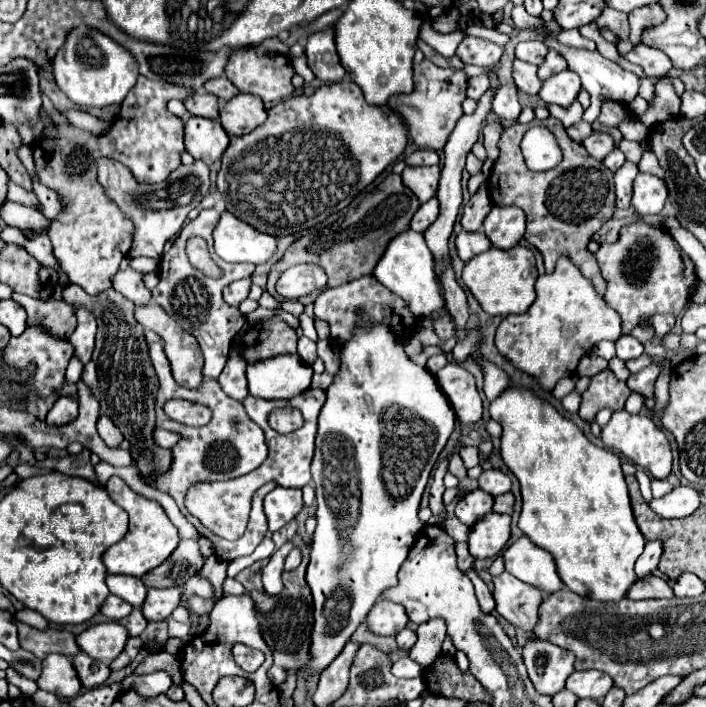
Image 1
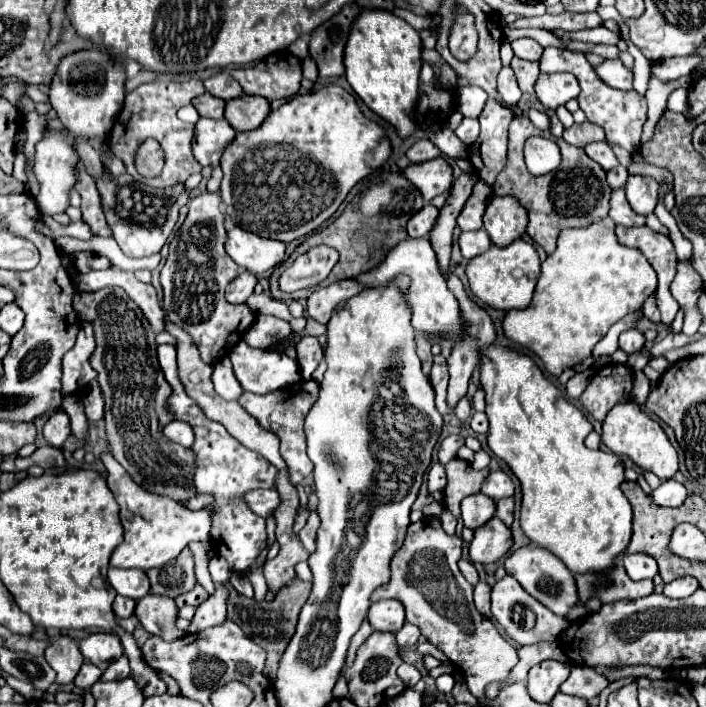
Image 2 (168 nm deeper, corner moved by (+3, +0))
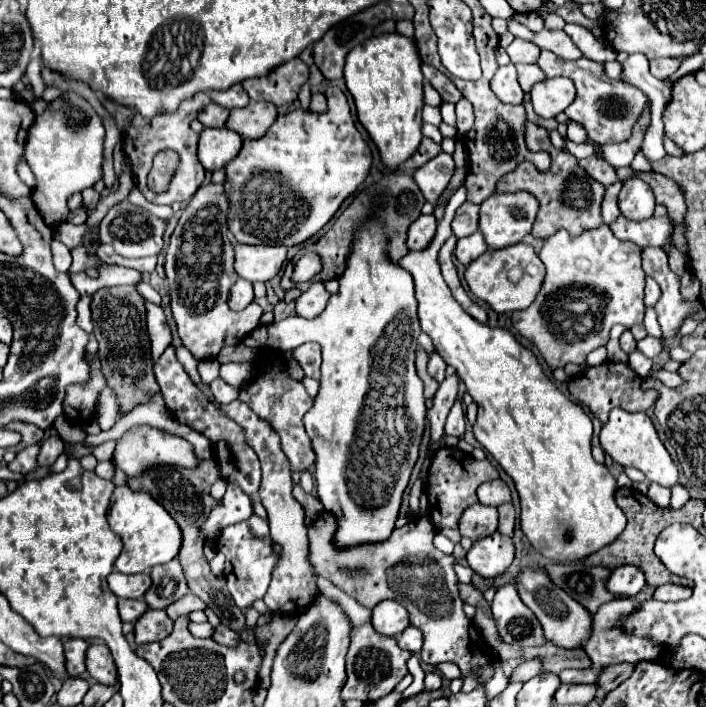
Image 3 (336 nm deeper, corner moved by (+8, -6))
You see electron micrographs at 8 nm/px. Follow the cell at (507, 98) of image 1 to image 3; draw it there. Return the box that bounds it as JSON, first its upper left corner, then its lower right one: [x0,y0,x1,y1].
[492,63,524,105]

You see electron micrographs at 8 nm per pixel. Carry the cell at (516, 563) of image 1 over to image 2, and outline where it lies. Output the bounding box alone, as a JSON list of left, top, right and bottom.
[505,547,579,617]

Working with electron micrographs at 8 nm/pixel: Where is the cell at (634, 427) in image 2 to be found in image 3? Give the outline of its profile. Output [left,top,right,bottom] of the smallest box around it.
[600,409,678,487]

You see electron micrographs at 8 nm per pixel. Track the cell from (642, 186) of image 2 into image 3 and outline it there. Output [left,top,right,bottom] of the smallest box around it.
[618,177,654,221]

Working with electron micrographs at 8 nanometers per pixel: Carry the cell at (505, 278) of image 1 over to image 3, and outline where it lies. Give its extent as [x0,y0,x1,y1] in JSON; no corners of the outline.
[464,243,544,313]

